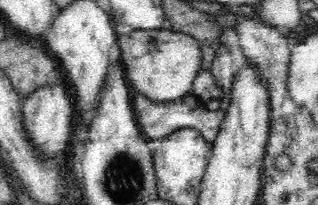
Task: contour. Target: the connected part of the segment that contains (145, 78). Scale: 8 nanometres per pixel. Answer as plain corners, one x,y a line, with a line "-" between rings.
162,26
160,29
134,29
130,33
118,36
115,47
121,52
127,81
131,82
134,93
141,93
154,103
170,103
190,93
196,74
202,69
202,44
194,34
183,33
182,30
166,30

